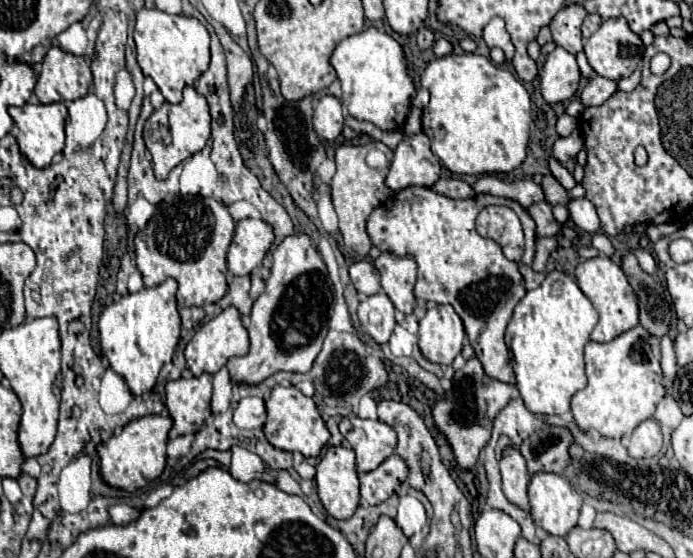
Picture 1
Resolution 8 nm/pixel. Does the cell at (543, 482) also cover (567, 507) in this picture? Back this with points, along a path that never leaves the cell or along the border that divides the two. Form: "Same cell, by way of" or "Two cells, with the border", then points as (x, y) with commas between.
Same cell, by way of (557, 493)

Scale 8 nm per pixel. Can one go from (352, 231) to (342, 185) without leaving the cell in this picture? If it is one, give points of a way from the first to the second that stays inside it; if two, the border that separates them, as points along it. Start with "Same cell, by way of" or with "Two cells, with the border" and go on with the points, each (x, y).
Same cell, by way of (349, 209)

